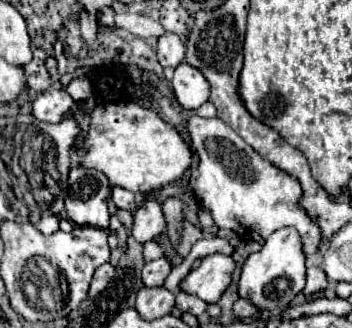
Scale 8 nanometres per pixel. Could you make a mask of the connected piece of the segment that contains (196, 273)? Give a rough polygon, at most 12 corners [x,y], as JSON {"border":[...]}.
{"border":[[225,254],[201,260],[179,284],[207,304],[231,284],[235,262]]}

